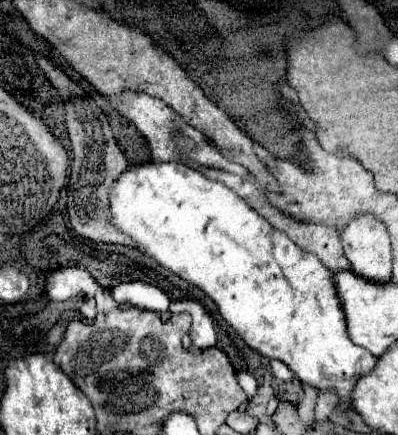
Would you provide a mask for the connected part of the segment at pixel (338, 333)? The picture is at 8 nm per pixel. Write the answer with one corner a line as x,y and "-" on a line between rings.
164,161
164,163
142,163
142,165
136,165
136,163
130,163
128,169
118,177
118,181
114,181
114,185
110,187
110,193
108,193
108,223
112,223
118,231
122,231
124,235
128,235
136,247
150,259
154,259
158,265
162,265
164,269
176,273
178,277
186,279
188,283
192,283
194,287
202,289
216,305
218,305
218,311
220,315
224,317
224,321
252,347
256,349
258,353
262,353
266,359
280,359
284,361
294,373
296,377
302,381
302,383
308,383
308,385
314,385
316,389
336,389
338,395
340,395
340,403
342,405
348,405
350,403
350,393
354,389
354,383
360,375
368,373
374,365
376,365
376,357
372,353
368,353
364,347
358,347
350,341
348,333
346,333
346,327
344,327
344,313
340,313
340,303
336,301
336,291
332,289
332,271
326,269
318,257
312,257
310,253
302,251
298,245
294,245
284,233
272,229
272,225
268,225
268,221
264,221
264,217
260,217
244,199
240,199
232,189
224,187
222,183
216,183
216,181
210,181
206,179
202,173
198,173
196,169
188,167
186,163
182,161

